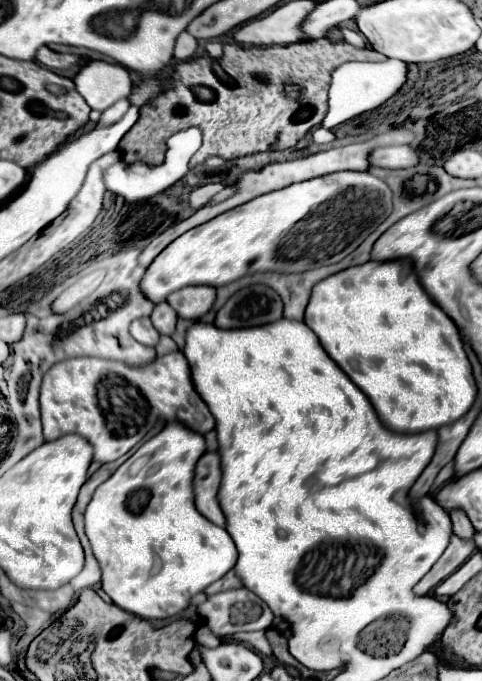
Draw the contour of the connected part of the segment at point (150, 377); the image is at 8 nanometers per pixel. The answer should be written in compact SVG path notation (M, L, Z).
M182 351L158 355L154 361L140 367L102 357L64 359L48 369L42 379L40 411L46 441L68 433L82 435L94 447L96 461L100 463L114 461L128 453L158 419L168 423L178 421L202 435L214 429L214 417L194 391L190 367Z

